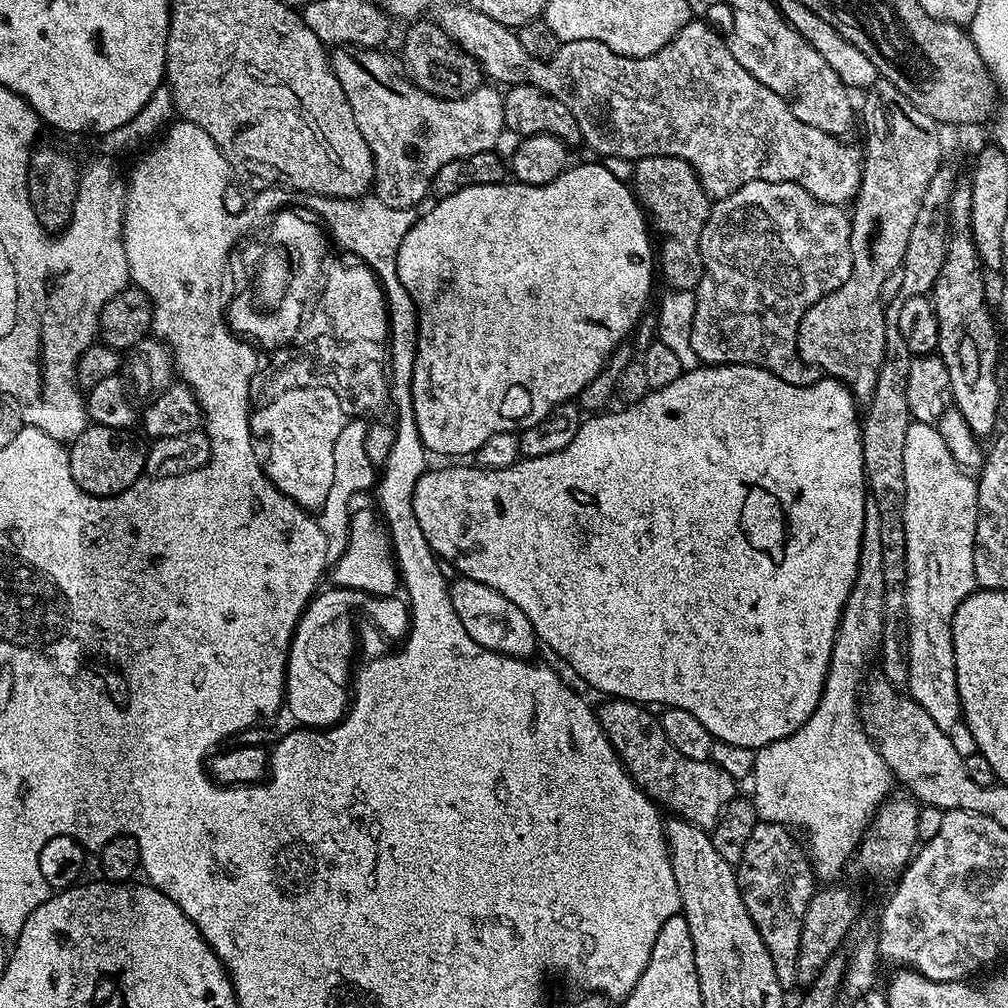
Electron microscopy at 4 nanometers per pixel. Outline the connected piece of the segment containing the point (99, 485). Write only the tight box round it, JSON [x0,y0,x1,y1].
[68,424,145,496]

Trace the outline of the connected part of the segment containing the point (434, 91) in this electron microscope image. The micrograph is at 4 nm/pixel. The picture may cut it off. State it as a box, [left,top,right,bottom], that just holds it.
[404,18,486,100]

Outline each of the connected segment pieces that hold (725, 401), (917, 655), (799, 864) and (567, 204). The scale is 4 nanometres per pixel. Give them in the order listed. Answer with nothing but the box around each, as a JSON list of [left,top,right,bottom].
[[412,364,870,750],[902,422,977,733],[735,822,818,990],[396,163,654,458]]

